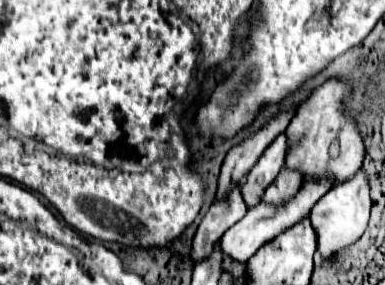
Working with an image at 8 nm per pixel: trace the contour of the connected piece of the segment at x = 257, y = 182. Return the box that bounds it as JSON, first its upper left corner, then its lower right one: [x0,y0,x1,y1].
[240,134,288,208]

